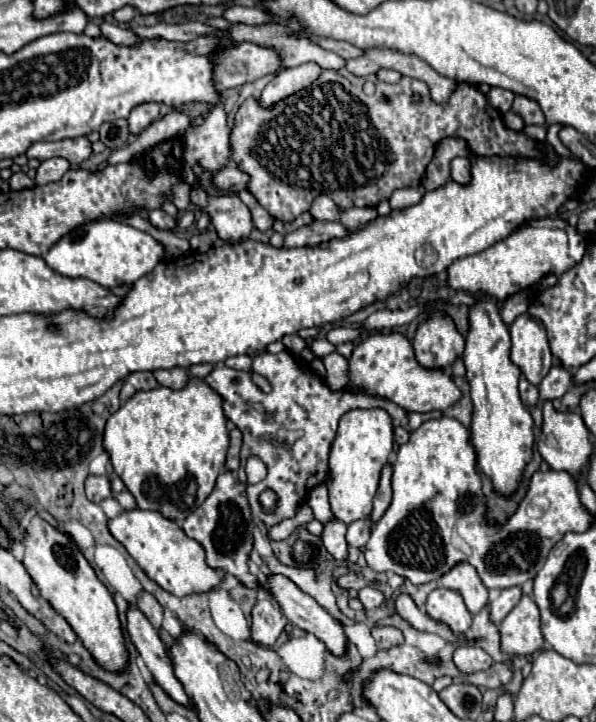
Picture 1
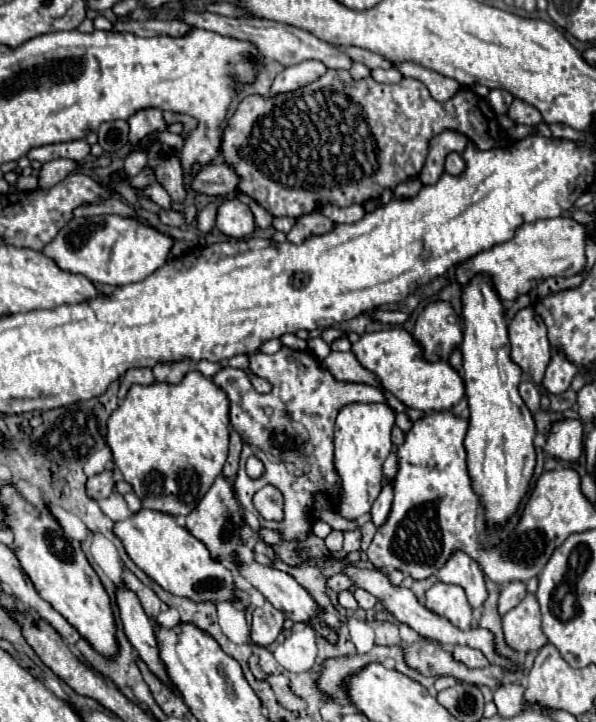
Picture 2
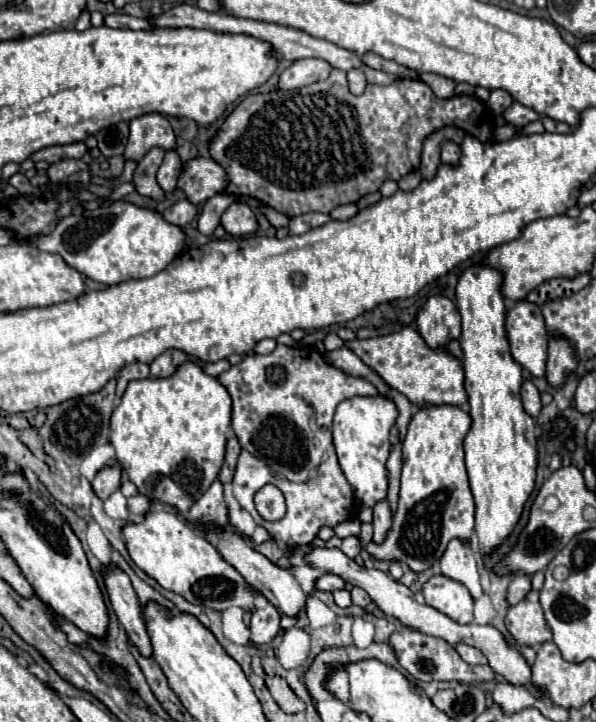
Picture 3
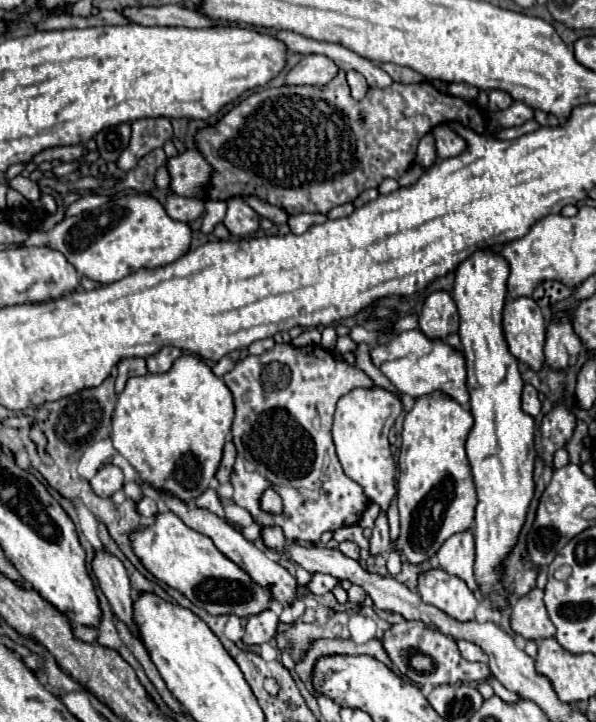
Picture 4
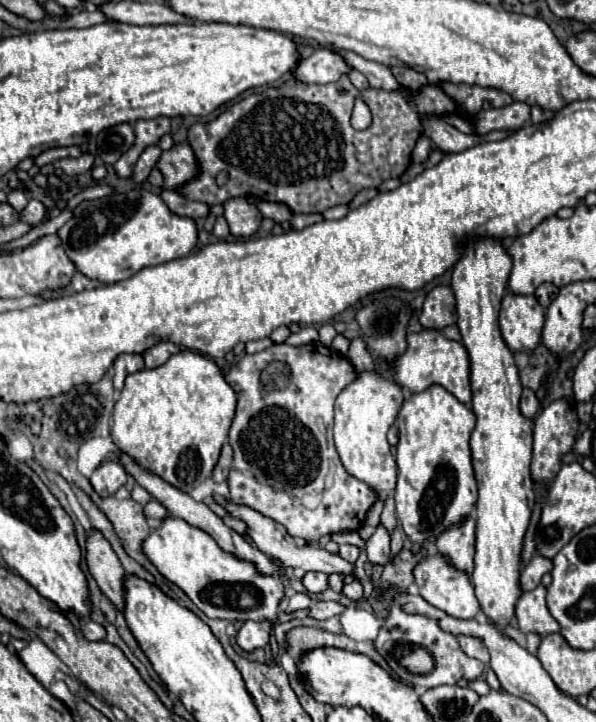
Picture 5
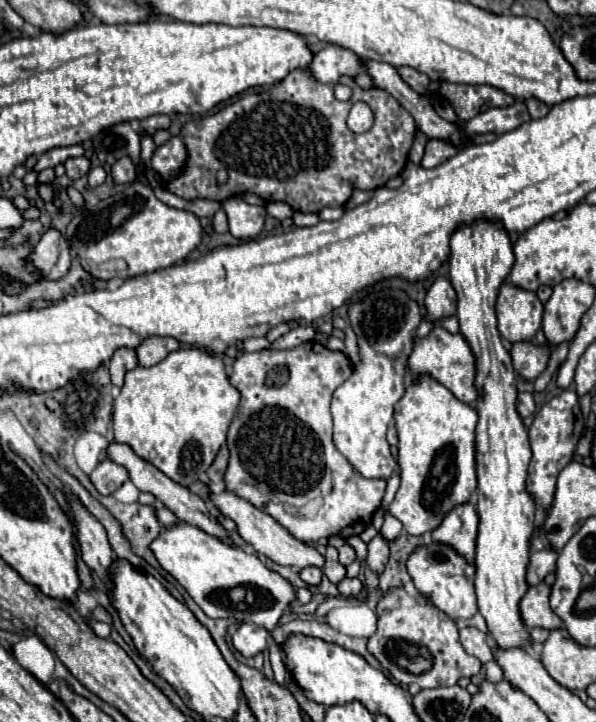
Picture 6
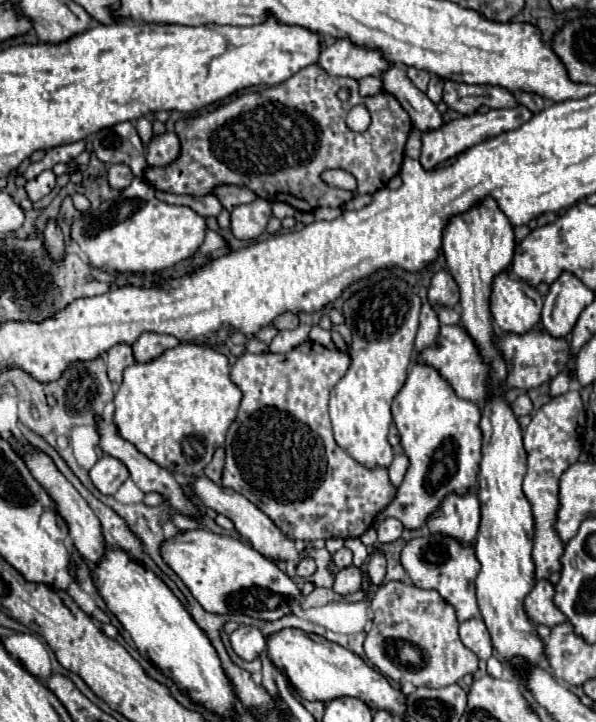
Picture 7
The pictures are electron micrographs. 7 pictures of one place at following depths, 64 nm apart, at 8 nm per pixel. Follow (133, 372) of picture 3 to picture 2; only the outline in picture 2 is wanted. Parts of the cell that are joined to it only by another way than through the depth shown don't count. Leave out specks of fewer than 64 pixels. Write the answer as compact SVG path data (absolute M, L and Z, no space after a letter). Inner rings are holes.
M130 368L120 380L118 398L124 398L132 384L152 384L152 382L154 382L154 376L152 376L150 368Z

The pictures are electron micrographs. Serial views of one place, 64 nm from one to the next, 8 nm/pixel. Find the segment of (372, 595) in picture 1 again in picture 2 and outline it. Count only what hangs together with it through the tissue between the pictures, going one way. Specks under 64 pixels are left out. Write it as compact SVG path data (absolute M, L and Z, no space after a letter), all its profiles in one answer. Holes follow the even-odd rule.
M356 588L356 590L354 590L354 598L356 598L358 606L360 606L360 608L364 608L364 610L374 608L374 604L378 602L370 592L366 592L366 590L362 590L362 588Z

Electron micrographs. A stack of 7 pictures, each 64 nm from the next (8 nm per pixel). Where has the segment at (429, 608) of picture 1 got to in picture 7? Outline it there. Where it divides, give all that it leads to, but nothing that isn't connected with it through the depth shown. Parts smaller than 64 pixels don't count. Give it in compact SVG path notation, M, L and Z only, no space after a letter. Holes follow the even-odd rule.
M422 536L422 538L412 538L402 554L400 562L410 576L410 580L418 588L426 590L438 590L442 598L446 598L450 604L456 608L456 616L460 622L470 620L478 614L478 604L476 604L476 594L474 594L474 578L480 570L480 562L476 560L474 548L464 548L458 540L452 540L452 536Z

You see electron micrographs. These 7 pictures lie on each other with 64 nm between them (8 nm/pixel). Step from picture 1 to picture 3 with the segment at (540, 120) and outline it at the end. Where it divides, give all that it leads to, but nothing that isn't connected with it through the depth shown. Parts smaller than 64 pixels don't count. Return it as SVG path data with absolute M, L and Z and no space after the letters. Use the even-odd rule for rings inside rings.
M514 102L514 104L504 112L504 120L506 120L506 124L516 126L516 128L520 128L520 126L532 122L532 120L538 120L538 118L540 118L540 116L538 116L532 108L526 108L526 106L518 104L518 102Z

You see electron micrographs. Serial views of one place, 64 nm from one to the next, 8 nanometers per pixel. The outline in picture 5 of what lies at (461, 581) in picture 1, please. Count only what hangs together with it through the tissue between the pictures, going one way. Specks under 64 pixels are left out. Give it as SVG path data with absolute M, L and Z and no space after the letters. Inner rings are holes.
M466 516L464 520L460 520L460 524L452 524L448 532L442 532L436 538L438 552L446 554L458 570L466 570L468 574L472 574L474 568L474 530L474 518Z

